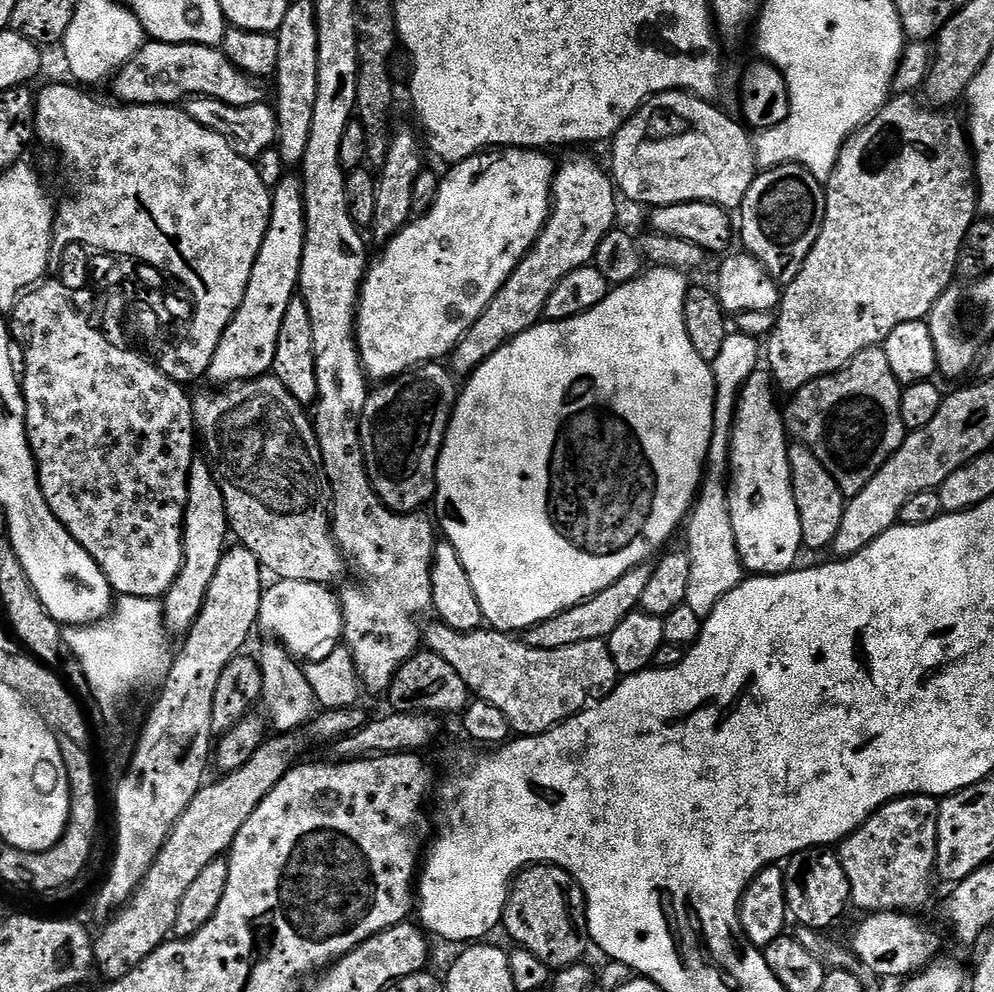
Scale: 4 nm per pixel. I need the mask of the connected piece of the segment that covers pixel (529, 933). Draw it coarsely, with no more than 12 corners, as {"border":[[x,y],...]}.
{"border":[[553,864],[512,881],[502,928],[553,970],[590,949],[588,901]]}

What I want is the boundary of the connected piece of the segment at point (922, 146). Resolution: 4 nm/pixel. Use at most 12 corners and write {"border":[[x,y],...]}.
{"border":[[893,95],[840,147],[783,289],[781,393],[957,279],[965,121]]}

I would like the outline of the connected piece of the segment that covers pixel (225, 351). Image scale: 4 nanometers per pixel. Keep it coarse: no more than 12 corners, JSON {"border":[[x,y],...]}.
{"border":[[301,177],[271,193],[270,222],[207,379],[271,373],[306,246]]}

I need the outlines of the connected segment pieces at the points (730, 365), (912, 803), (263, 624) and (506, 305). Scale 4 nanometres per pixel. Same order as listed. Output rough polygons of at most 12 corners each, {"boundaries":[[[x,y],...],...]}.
{"boundaries":[[[733,331],[711,364],[714,422],[686,518],[702,621],[746,578],[728,485],[736,401],[762,344]],[[899,796],[840,841],[850,904],[915,913],[936,871],[935,796]],[[318,582],[265,587],[259,631],[317,664],[341,643],[340,597]],[[590,157],[557,167],[536,244],[450,353],[471,376],[541,323],[595,261],[618,189]]]}

